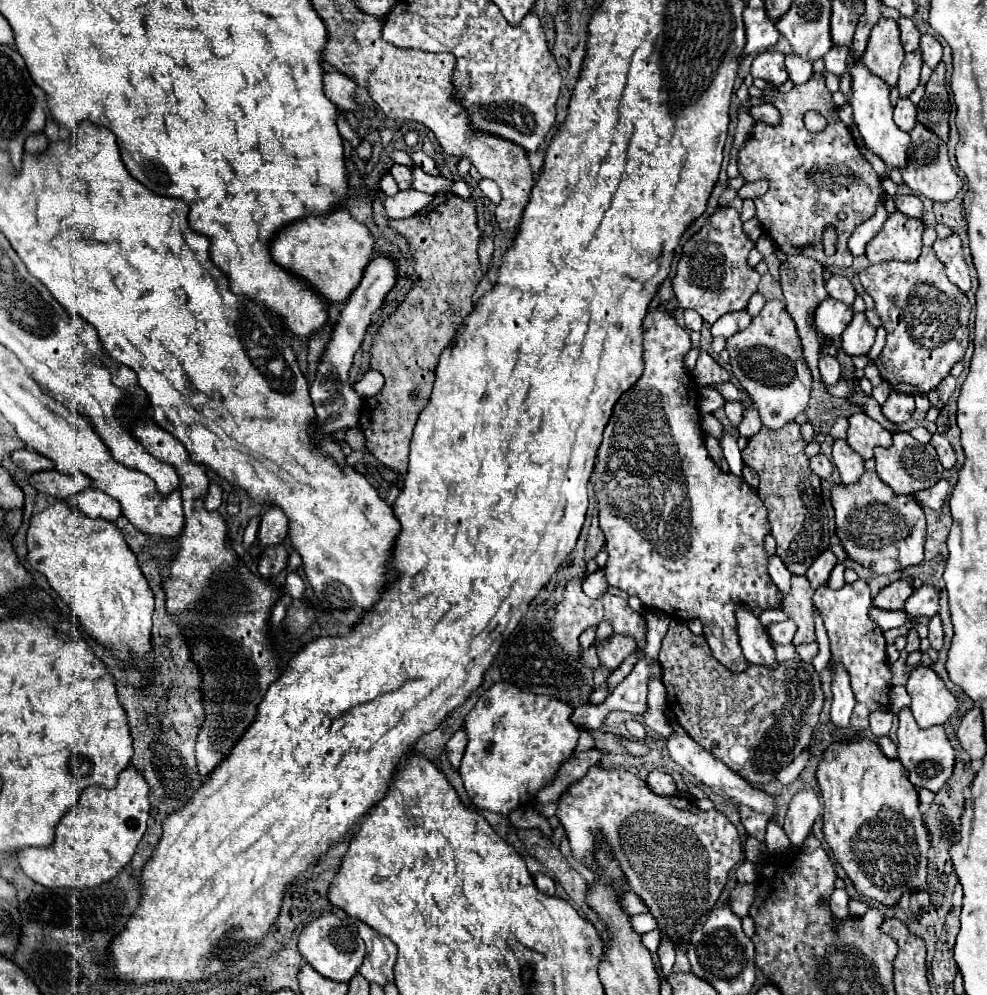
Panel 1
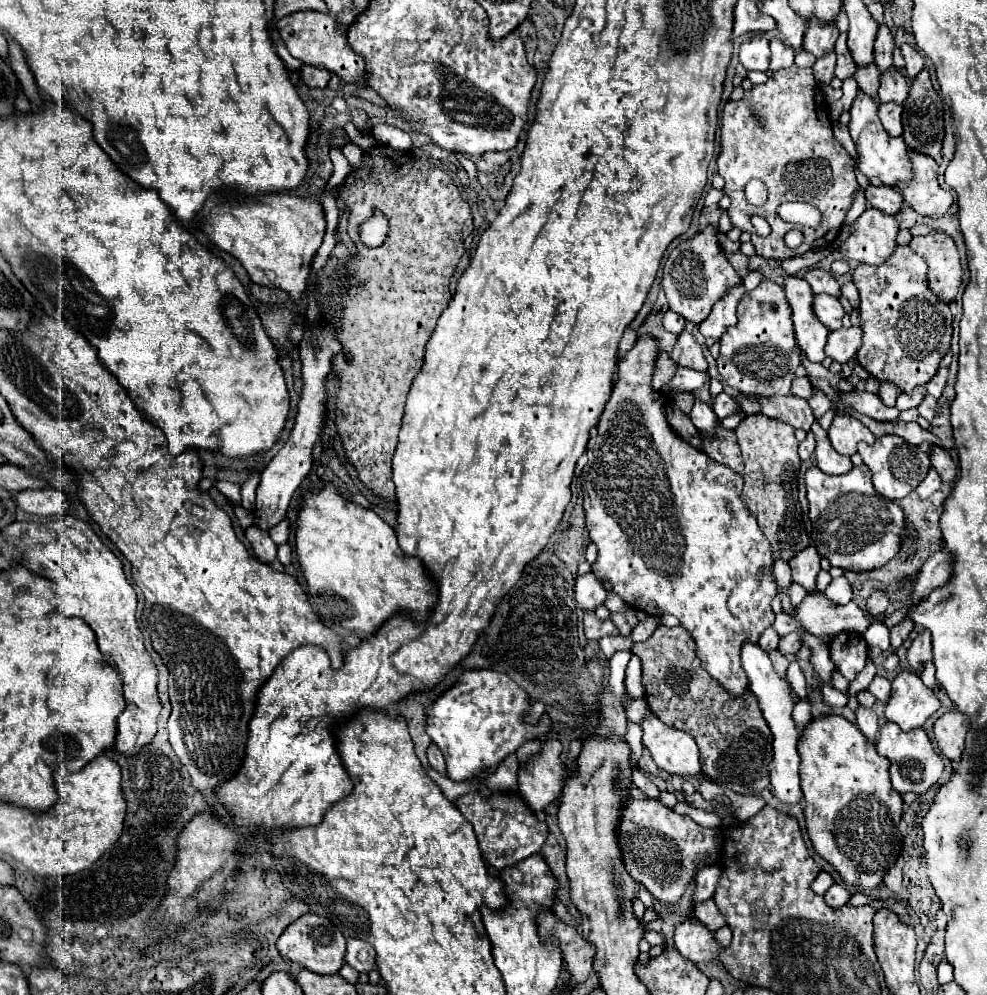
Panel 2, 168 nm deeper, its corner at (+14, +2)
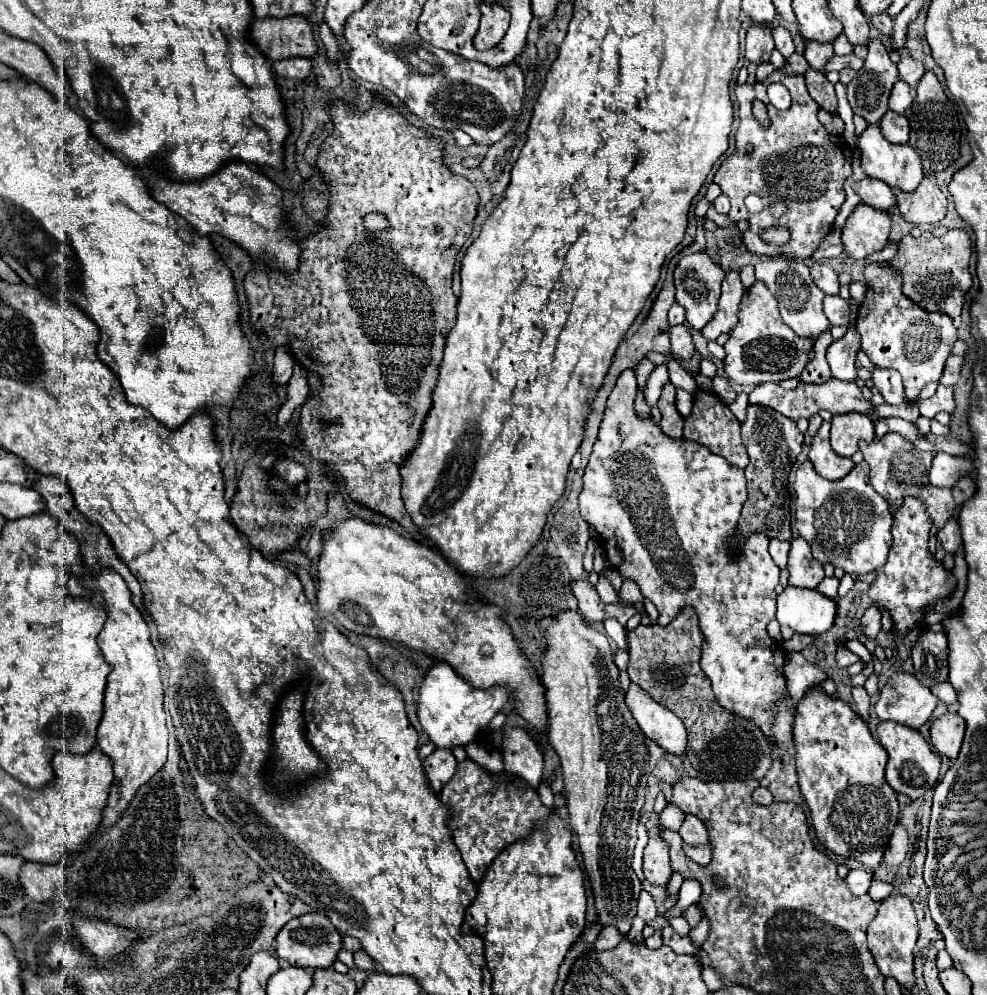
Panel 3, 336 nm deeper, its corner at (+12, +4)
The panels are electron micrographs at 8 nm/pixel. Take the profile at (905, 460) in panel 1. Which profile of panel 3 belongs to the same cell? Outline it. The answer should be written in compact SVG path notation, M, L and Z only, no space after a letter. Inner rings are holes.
M886 433L882 439L874 439L870 443L862 441L860 451L864 453L864 461L870 465L872 487L890 503L890 511L896 511L906 495L916 497L920 489L928 485L928 471L932 465L932 455L918 451L904 435Z

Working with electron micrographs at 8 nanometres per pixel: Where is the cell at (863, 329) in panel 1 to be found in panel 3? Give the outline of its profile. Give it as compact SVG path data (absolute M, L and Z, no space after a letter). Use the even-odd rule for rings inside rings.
M852 327L842 339L834 341L828 347L828 363L832 369L832 377L840 381L856 381L858 371L854 367L854 361L858 351L860 351L860 335Z

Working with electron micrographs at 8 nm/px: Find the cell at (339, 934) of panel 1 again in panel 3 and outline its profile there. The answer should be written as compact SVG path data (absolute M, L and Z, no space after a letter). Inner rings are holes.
M306 913L292 921L288 921L280 935L276 935L276 953L280 959L288 961L290 965L304 967L304 969L326 969L332 967L336 961L338 951L342 949L342 935L336 931L336 927L330 923L326 915L320 913Z

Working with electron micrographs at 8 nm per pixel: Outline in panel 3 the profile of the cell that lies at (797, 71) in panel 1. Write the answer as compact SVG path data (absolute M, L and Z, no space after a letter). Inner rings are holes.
M774 27L772 29L772 35L774 35L774 41L776 41L776 49L784 55L784 57L790 57L794 53L794 43L792 43L792 37L788 33L788 29L784 27Z

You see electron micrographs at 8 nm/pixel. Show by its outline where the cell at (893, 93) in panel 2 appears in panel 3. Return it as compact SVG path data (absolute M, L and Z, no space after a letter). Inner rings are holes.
M898 81L890 95L890 111L898 113L898 115L908 115L914 97L916 97L916 89L908 87L908 83L904 83L904 81Z

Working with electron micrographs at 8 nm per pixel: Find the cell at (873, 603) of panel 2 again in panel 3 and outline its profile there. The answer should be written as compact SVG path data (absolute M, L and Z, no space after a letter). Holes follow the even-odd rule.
M876 605L868 607L860 619L862 623L862 633L868 637L868 639L876 639L878 631L880 631L880 609Z

